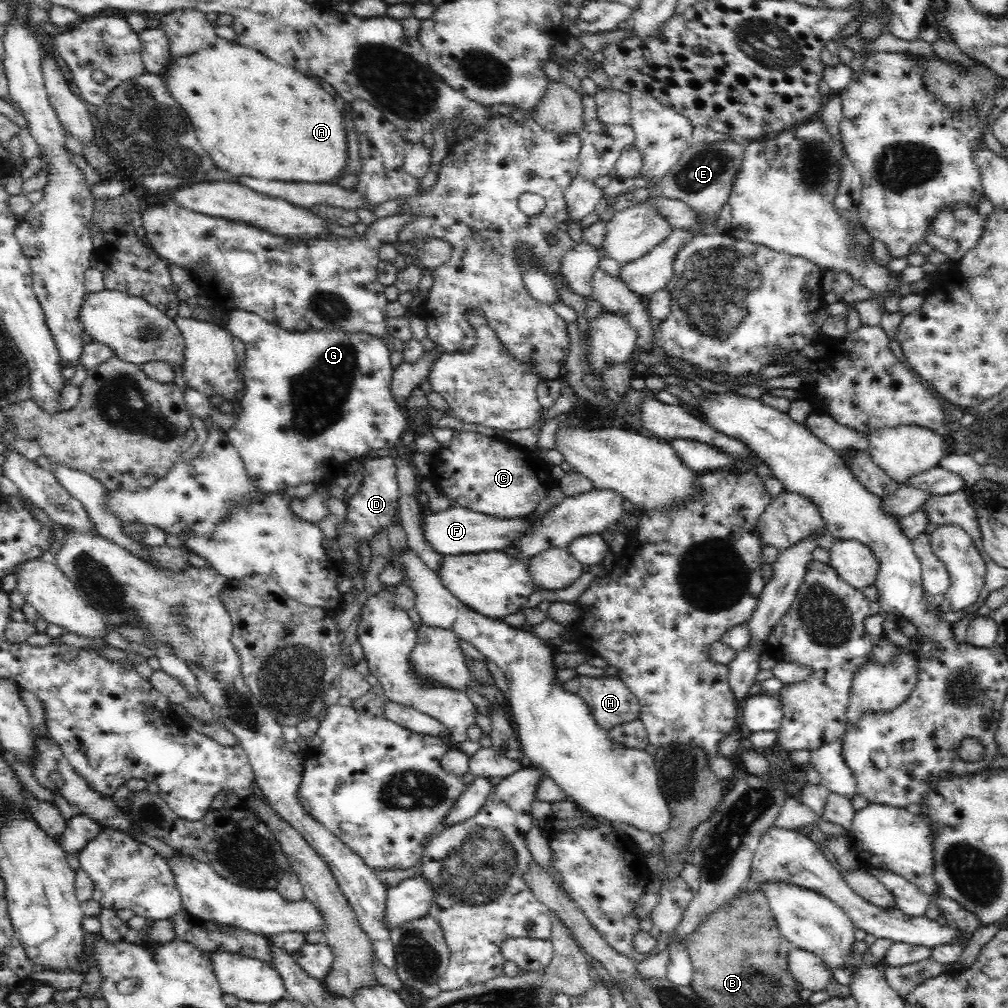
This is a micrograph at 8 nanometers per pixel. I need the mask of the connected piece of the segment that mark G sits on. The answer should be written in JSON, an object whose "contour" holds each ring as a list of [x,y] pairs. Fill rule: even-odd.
{"contour":[[[234,309],[228,314],[227,325],[224,326],[232,336],[236,336],[244,342],[246,347],[246,357],[242,369],[246,392],[240,400],[242,412],[235,425],[225,432],[230,439],[231,444],[238,450],[247,476],[251,484],[262,493],[282,493],[288,486],[298,486],[298,484],[310,484],[314,486],[322,486],[318,480],[324,474],[324,470],[330,470],[331,467],[336,468],[345,464],[348,460],[361,458],[365,459],[370,450],[380,450],[380,448],[392,448],[398,444],[400,436],[406,428],[406,416],[404,412],[398,408],[394,403],[393,394],[390,393],[390,376],[392,376],[393,368],[390,365],[390,352],[387,344],[380,339],[372,337],[366,333],[342,333],[342,330],[337,328],[330,328],[330,330],[310,330],[306,333],[300,331],[287,331],[270,323],[264,321],[260,315],[248,313],[248,311]]]}

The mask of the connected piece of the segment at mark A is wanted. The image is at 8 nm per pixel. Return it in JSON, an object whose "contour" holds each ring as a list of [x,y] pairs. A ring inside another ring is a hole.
{"contour":[[[213,37],[213,42],[208,43],[208,48],[204,48],[204,50],[198,50],[198,52],[186,54],[186,56],[170,56],[168,60],[169,66],[165,68],[162,76],[166,79],[165,85],[169,94],[178,100],[182,110],[188,114],[188,118],[194,126],[194,132],[198,134],[200,146],[206,146],[206,150],[210,150],[210,158],[214,158],[214,164],[220,170],[226,170],[230,174],[242,174],[242,176],[266,178],[266,180],[284,180],[284,182],[332,182],[343,173],[346,158],[348,158],[345,124],[342,122],[340,110],[334,106],[330,91],[324,92],[324,88],[320,88],[320,84],[314,84],[312,80],[308,80],[309,76],[304,75],[296,68],[277,64],[275,60],[268,58],[259,50],[238,44],[236,41],[217,37]]]}

